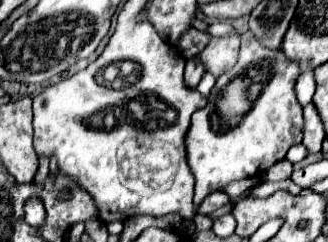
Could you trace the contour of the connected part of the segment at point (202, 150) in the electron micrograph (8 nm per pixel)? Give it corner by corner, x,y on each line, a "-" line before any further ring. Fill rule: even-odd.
241,41
241,51
239,51
237,63
233,65
231,71
227,71
225,75
221,75
217,79
217,85
215,85
213,93
209,95
207,107
199,109
193,115
191,129
189,129
187,139
185,139
187,161
189,161
189,167
191,167
191,173
193,173
195,179
193,198
195,209
199,208
201,201
209,193
217,191
221,185
265,173
273,163
285,159
289,147
303,141
303,111
301,111
301,105
299,105
299,101
295,97
295,91
293,91
299,75
301,75
301,69
299,69
297,61
289,61
281,49
263,47
259,41
-
235,79
241,79
241,83
247,85
245,89
247,89
247,95
249,95
247,97
249,99
249,109
239,111
235,115
223,115
223,105
219,105
219,101
223,103
223,91

